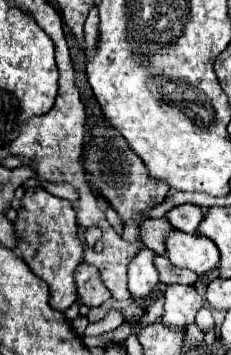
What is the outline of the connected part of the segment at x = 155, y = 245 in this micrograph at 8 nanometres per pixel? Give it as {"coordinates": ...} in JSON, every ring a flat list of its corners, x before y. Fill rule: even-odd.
{"coordinates":[[146,219,140,229,140,239,156,255,164,255,166,253,166,235,170,231,172,231,172,227,166,219]]}

